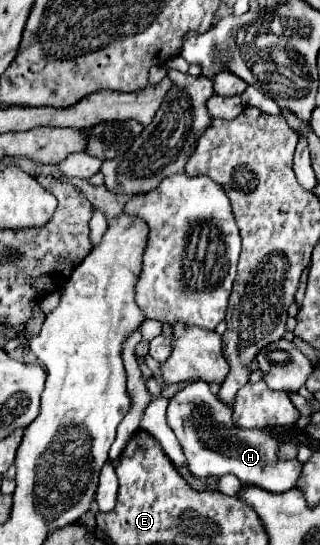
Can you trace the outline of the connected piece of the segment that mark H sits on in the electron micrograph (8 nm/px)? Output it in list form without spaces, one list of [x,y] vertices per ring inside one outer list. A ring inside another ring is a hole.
[[[204,381],[188,383],[180,389],[168,405],[168,425],[178,437],[188,467],[196,477],[234,473],[244,485],[258,485],[270,493],[284,493],[296,485],[300,461],[278,461],[276,453],[280,441],[268,429],[238,429],[232,423],[232,411],[216,395],[210,393],[210,387]]]

